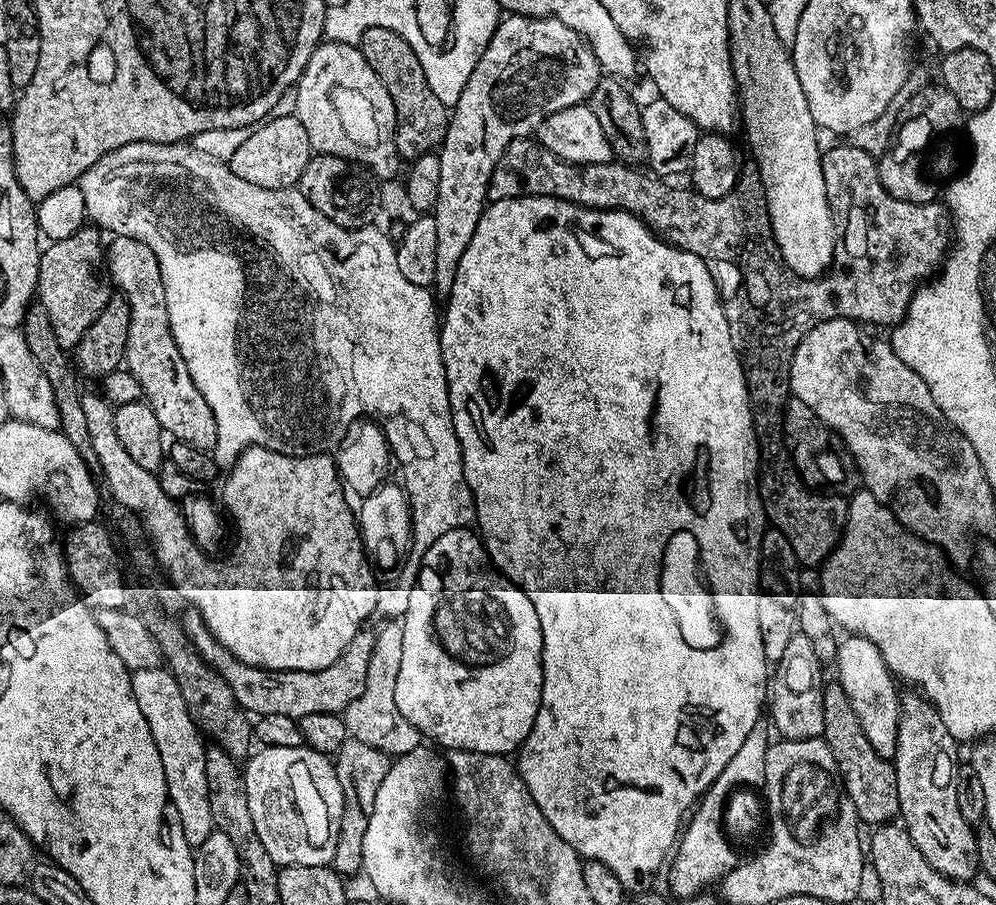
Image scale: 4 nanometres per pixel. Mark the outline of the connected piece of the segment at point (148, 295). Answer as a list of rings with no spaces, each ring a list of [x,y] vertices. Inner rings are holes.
[[[112,236],[106,244],[106,263],[111,283],[119,291],[120,288],[124,291],[121,292],[123,299],[127,300],[132,310],[128,341],[124,347],[124,364],[128,371],[134,374],[134,378],[138,378],[138,386],[142,386],[144,400],[150,410],[154,410],[154,418],[158,418],[161,428],[173,441],[205,450],[215,448],[218,422],[214,422],[214,414],[210,406],[206,406],[206,398],[202,398],[198,386],[194,386],[194,378],[190,378],[190,370],[186,370],[186,362],[182,362],[182,350],[178,350],[178,342],[174,342],[170,318],[166,312],[166,290],[162,286],[162,270],[158,266],[158,258],[154,258],[154,250],[129,236]]]

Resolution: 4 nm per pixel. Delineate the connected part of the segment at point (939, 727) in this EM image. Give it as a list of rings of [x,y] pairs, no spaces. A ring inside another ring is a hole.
[[[919,694],[911,695],[905,695],[902,700],[894,757],[902,824],[910,834],[914,846],[922,850],[926,862],[930,862],[934,870],[941,872],[947,880],[968,882],[976,875],[980,864],[976,853],[976,833],[973,825],[962,818],[958,806],[958,794],[954,783],[958,769],[958,762],[956,762],[958,742],[952,737],[950,730],[946,730],[946,722],[942,722],[942,718],[933,705]]]

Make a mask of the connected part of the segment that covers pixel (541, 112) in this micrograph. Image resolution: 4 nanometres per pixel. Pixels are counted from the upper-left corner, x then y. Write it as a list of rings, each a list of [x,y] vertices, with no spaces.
[[[515,14],[505,15],[501,19],[500,24],[496,27],[494,34],[490,38],[490,42],[486,46],[486,50],[478,58],[478,62],[466,82],[466,90],[462,90],[462,98],[458,98],[458,102],[451,109],[448,133],[444,143],[438,149],[442,170],[438,181],[438,202],[434,209],[436,218],[434,222],[434,292],[437,297],[447,298],[452,292],[454,278],[458,274],[458,262],[462,262],[462,254],[466,254],[466,246],[470,246],[470,238],[474,238],[474,230],[478,226],[480,215],[484,212],[486,201],[488,200],[488,183],[492,177],[492,171],[494,166],[498,166],[498,158],[502,158],[506,146],[510,146],[512,140],[523,140],[531,137],[546,118],[555,116],[567,108],[583,105],[588,97],[591,96],[594,86],[598,86],[600,79],[602,79],[602,69],[600,63],[596,61],[592,47],[590,47],[584,37],[574,30],[570,30],[570,26],[566,26],[566,22],[557,20],[554,16],[517,16]]]

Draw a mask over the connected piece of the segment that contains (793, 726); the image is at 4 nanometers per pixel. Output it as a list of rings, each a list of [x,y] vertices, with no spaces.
[[[797,630],[786,645],[782,658],[775,661],[770,676],[770,687],[766,693],[767,711],[772,711],[770,724],[780,731],[785,740],[814,740],[823,737],[824,715],[822,714],[822,694],[824,684],[820,680],[822,668],[814,654],[813,644],[802,632]]]

